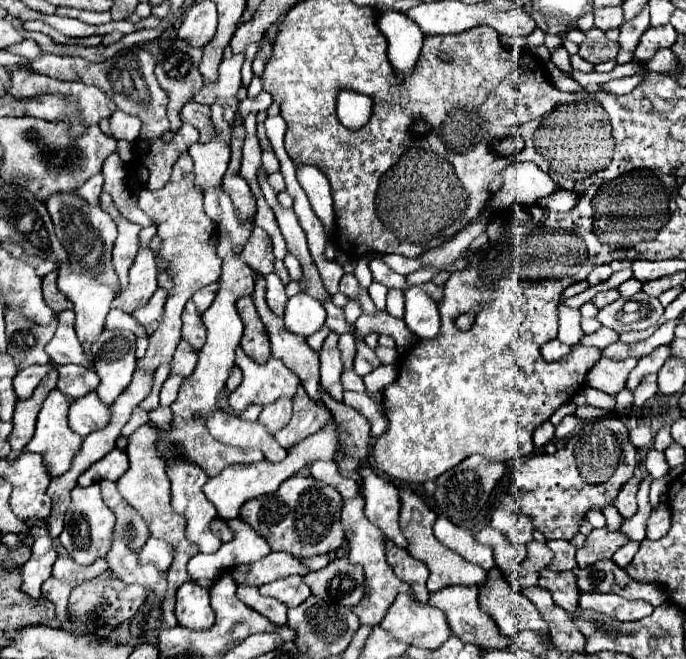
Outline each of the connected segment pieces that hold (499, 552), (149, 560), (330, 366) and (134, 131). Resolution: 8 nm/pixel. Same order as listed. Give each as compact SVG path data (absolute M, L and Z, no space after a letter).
M486 526L482 532L476 534L476 542L484 544L484 546L490 546L494 550L496 566L504 574L514 574L520 568L520 564L526 556L526 548L514 546L512 542L508 542L508 538L502 532L498 532L490 526Z
M148 538L148 542L138 552L142 564L154 564L160 572L166 572L172 564L172 546L158 538Z
M330 332L330 336L324 340L324 346L320 350L320 376L322 376L320 384L338 402L342 402L342 392L344 392L340 382L342 370L344 368L342 368L340 350L338 350L338 334Z
M122 110L114 112L110 116L110 132L116 140L126 140L126 142L134 142L140 134L140 120L136 116L128 116Z

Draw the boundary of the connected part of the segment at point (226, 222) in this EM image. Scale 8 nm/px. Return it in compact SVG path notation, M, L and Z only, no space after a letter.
M222 188L208 190L204 194L204 210L218 224L220 230L226 230L226 234L230 234L230 240L234 242L234 254L240 254L252 232L252 226L238 220L230 196Z

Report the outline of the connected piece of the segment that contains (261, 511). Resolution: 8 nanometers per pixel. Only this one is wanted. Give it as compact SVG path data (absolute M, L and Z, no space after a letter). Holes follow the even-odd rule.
M290 476L282 482L272 500L248 500L240 510L240 520L248 522L270 544L274 552L288 552L296 558L310 558L316 554L334 552L344 542L344 530L338 520L342 496L332 486L310 476ZM302 532L308 532L310 542L302 540Z

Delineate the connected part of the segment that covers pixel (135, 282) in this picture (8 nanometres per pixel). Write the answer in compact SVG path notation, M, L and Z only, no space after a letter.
M140 247L130 268L130 284L112 300L112 308L134 312L136 308L146 306L146 302L158 288L157 276L158 269L153 252L149 248Z

